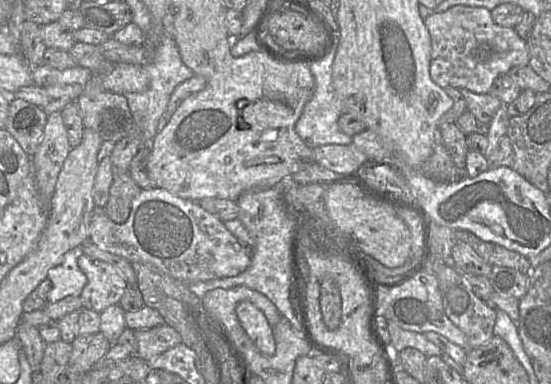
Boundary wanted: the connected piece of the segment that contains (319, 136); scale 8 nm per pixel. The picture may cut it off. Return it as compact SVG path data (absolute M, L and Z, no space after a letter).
M339 28L333 31L333 41L328 52L310 63L309 69L315 79L315 92L312 98L305 104L302 114L295 125L295 130L305 145L311 149L328 145L349 145L353 137L343 133L338 126L338 119L342 115L342 102L340 101L332 82L332 65L340 41Z

